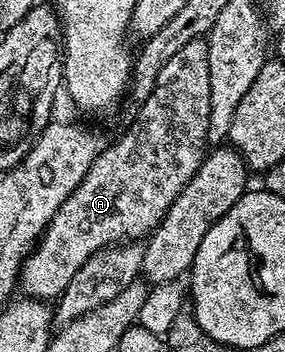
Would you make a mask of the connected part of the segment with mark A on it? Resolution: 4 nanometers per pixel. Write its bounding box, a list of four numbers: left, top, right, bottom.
[18,38,210,300]

